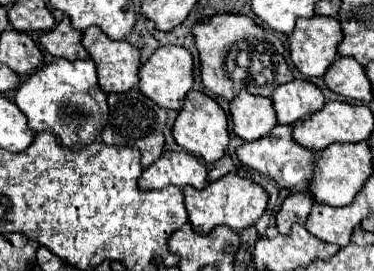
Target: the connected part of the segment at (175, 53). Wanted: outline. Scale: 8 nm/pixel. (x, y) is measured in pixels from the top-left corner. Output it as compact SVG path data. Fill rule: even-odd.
M181 45L159 47L139 71L139 91L165 109L179 111L191 87L193 87L193 55L187 47Z

